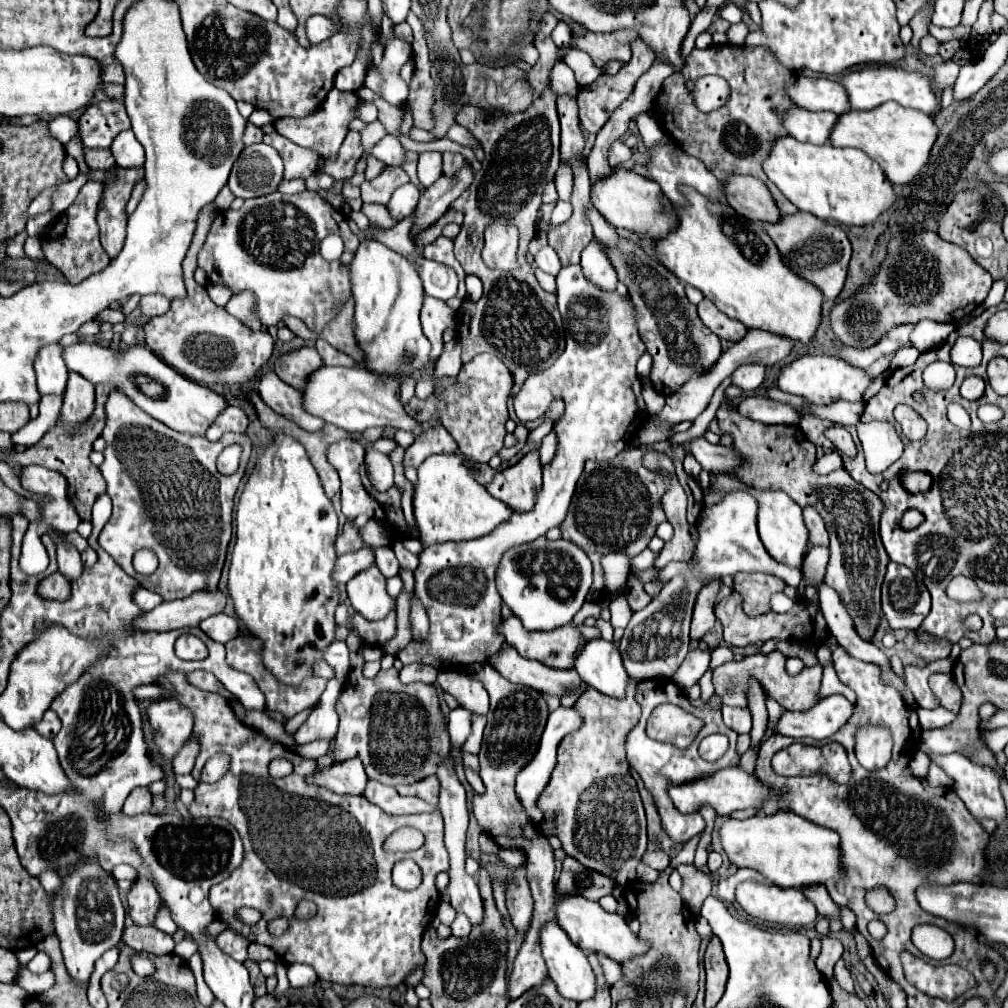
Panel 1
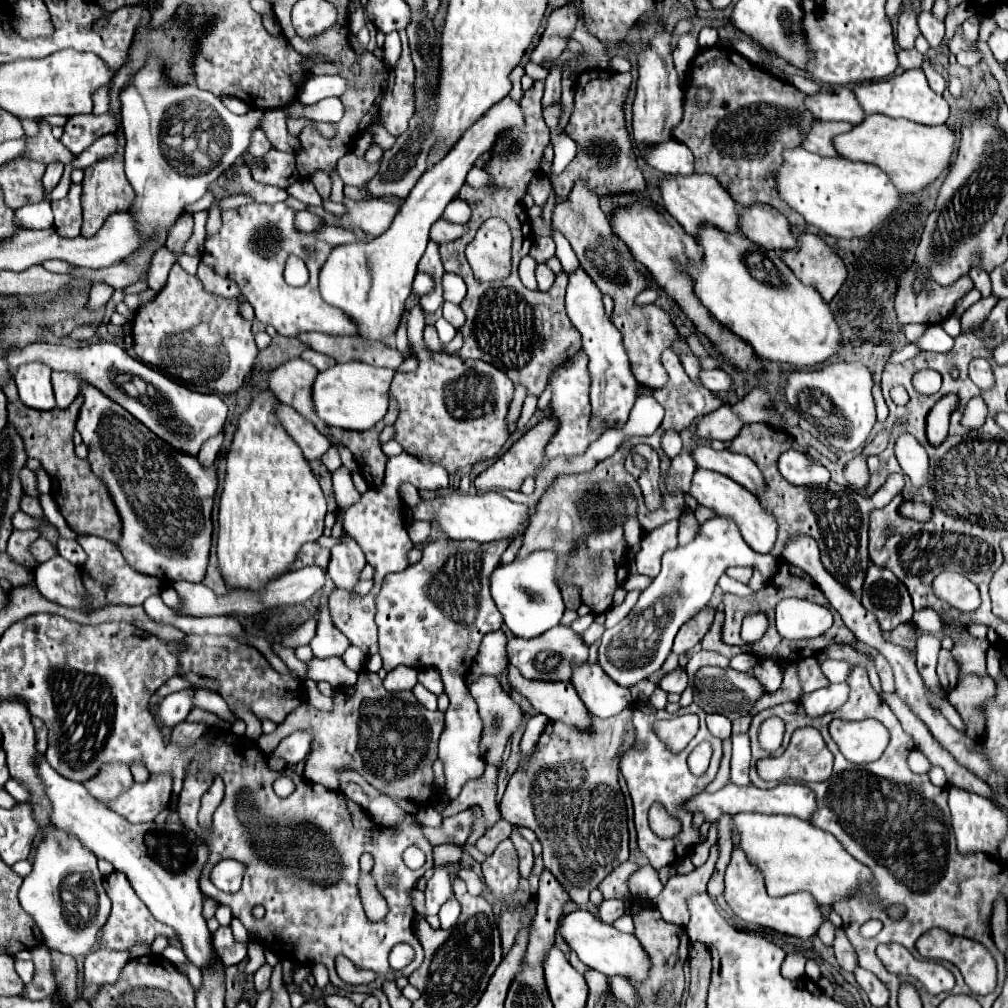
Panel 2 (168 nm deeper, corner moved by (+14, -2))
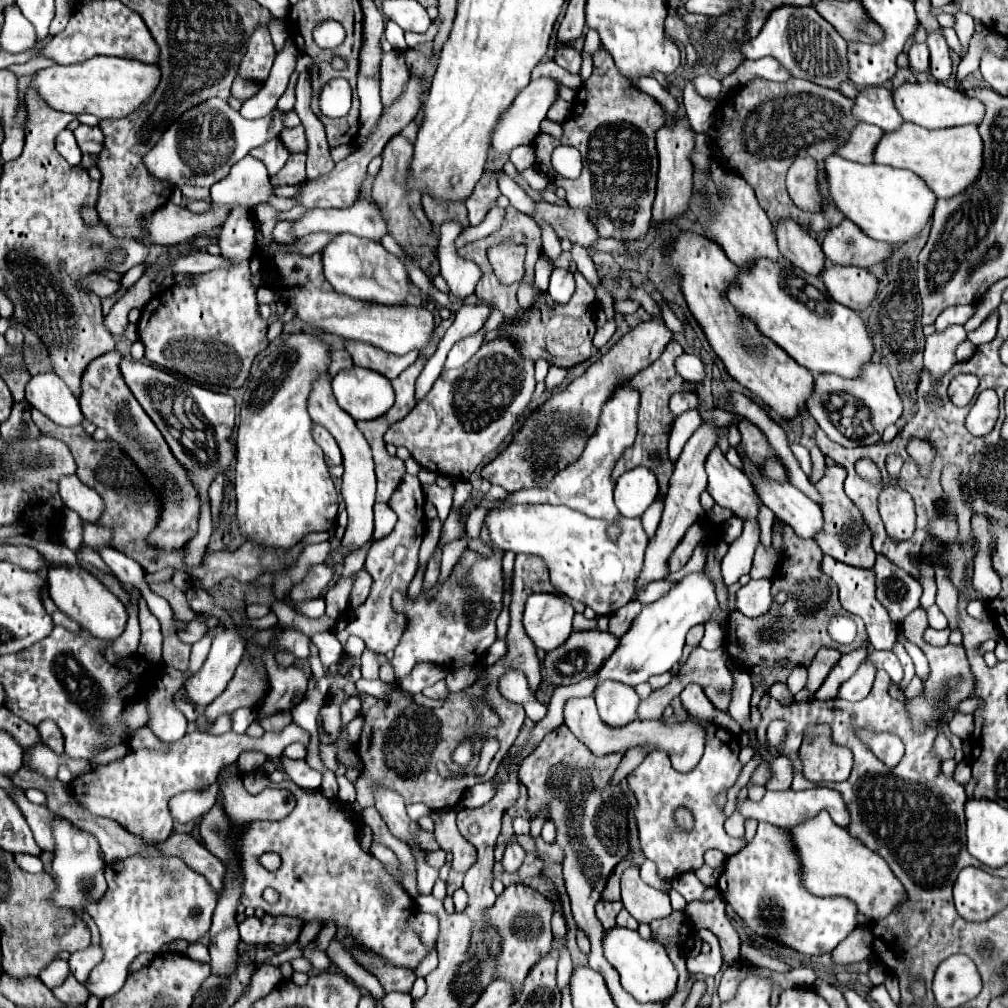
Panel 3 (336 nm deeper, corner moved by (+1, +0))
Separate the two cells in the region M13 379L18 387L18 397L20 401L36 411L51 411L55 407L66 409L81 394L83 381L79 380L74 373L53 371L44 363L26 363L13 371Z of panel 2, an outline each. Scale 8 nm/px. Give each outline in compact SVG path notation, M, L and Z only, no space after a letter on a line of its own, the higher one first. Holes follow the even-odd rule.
M26 363L13 371L20 401L36 411L51 411L57 407L51 382L52 370L44 363Z
M53 371L51 382L57 407L66 409L81 394L83 381L79 380L74 373Z

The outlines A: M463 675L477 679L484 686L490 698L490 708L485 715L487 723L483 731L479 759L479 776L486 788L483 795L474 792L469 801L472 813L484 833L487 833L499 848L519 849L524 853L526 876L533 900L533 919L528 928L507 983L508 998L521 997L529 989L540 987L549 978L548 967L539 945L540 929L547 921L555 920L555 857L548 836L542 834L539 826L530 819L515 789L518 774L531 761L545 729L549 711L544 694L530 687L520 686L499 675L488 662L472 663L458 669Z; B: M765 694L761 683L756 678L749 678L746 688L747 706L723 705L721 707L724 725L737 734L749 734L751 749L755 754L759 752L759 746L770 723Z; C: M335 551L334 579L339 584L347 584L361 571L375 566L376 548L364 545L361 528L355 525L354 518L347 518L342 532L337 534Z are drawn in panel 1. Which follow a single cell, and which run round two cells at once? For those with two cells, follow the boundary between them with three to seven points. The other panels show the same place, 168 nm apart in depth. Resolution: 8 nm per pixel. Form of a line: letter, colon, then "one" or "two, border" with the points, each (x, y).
A: one
B: two, border (747, 705), (752, 719), (749, 734)
C: two, border (364, 545), (350, 550), (337, 556)

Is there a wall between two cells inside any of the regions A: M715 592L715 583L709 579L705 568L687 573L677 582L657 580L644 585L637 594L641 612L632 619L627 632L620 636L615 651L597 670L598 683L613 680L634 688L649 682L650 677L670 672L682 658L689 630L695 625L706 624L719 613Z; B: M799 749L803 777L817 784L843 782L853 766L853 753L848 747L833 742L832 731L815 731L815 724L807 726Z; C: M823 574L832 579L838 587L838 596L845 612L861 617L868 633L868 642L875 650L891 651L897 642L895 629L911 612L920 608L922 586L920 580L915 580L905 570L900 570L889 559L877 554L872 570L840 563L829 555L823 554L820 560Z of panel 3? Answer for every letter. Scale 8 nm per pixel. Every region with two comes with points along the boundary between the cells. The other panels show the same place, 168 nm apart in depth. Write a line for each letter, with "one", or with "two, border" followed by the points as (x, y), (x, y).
A: two, border (674, 582), (660, 597), (642, 606)
B: one
C: two, border (872, 569), (875, 596), (896, 627)

